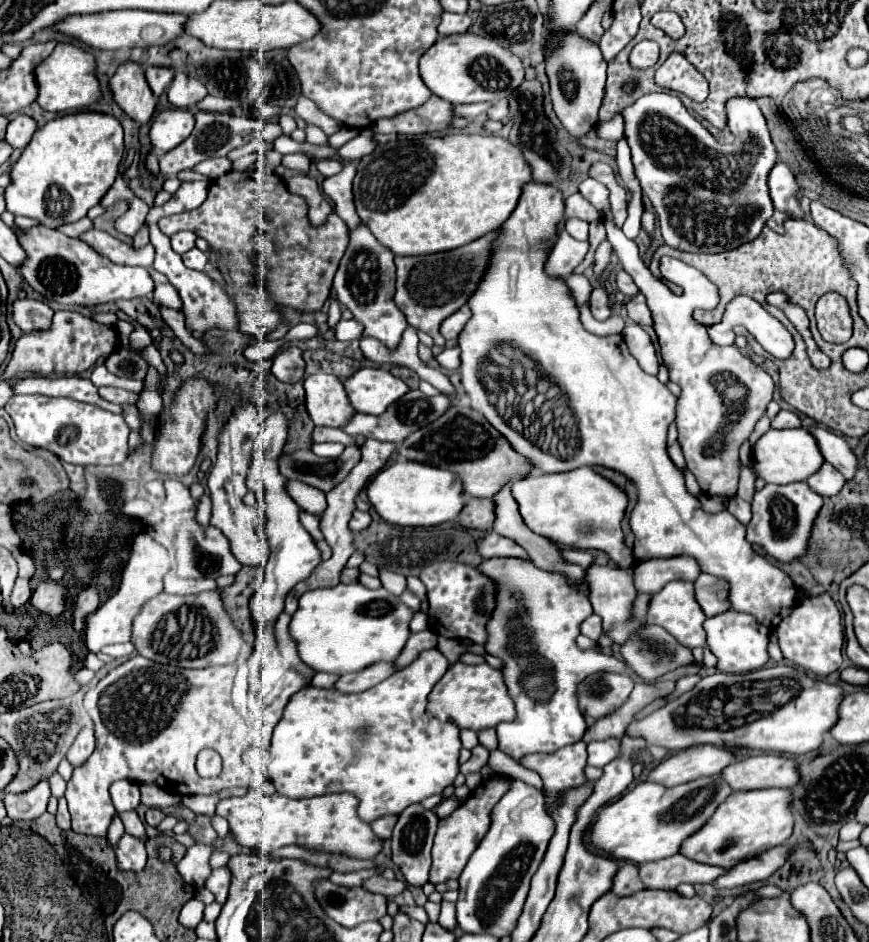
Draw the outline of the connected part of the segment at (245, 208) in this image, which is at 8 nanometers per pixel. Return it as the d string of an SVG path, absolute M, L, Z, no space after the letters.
M244 170L244 172L226 172L224 176L212 180L210 184L210 190L208 190L208 198L202 202L200 208L196 210L186 210L186 212L180 212L180 214L174 214L174 216L166 216L166 218L160 218L158 220L158 228L166 234L166 236L172 236L180 230L190 230L194 232L196 236L204 238L212 248L216 250L226 250L226 252L236 252L236 250L242 250L250 244L250 240L254 238L254 232L256 232L256 224L260 220L260 214L264 208L272 208L276 216L282 216L284 220L284 230L278 234L278 246L280 250L276 252L276 262L278 266L270 272L270 284L268 284L268 290L274 294L276 302L280 306L288 306L288 308L294 308L294 310L302 310L302 312L318 312L322 308L322 304L328 300L330 296L330 288L332 288L332 278L334 278L334 272L338 268L338 262L346 250L346 244L348 244L348 226L344 224L344 220L332 212L326 220L326 224L322 224L320 228L314 228L310 226L308 222L308 204L302 196L298 194L292 194L288 192L288 188L284 186L284 180L276 174L268 174L264 170Z

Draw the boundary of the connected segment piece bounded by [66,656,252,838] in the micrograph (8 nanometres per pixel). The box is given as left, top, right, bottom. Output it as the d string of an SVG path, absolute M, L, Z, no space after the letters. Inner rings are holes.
M134 656L122 666L108 672L104 680L92 686L84 700L86 708L96 724L96 750L94 754L80 766L74 768L72 780L68 782L66 800L72 814L72 830L78 834L98 834L106 836L108 826L116 814L116 808L110 798L110 784L114 780L130 780L138 784L157 784L158 786L172 784L172 792L186 794L212 794L222 788L250 786L252 772L242 760L242 752L250 746L246 740L248 728L244 718L232 706L230 694L234 686L236 666L210 666L204 670L184 670L178 666L164 666L144 656ZM212 748L222 756L224 770L218 778L204 780L196 774L196 756L200 750Z

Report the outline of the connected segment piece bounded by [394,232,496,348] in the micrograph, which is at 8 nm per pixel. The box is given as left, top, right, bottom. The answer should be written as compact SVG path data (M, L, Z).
M496 232L482 236L458 250L428 254L428 256L396 256L396 306L404 312L410 326L430 334L434 338L434 344L444 348L446 340L438 332L442 320L446 320L450 314L454 314L460 306L468 302L468 298L474 294L474 288L480 284L482 274L488 264L490 256L490 244L494 240Z

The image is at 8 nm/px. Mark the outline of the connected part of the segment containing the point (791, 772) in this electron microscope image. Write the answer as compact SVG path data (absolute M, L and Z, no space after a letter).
M758 754L730 764L722 778L734 790L754 788L792 788L800 782L798 764L780 754Z

